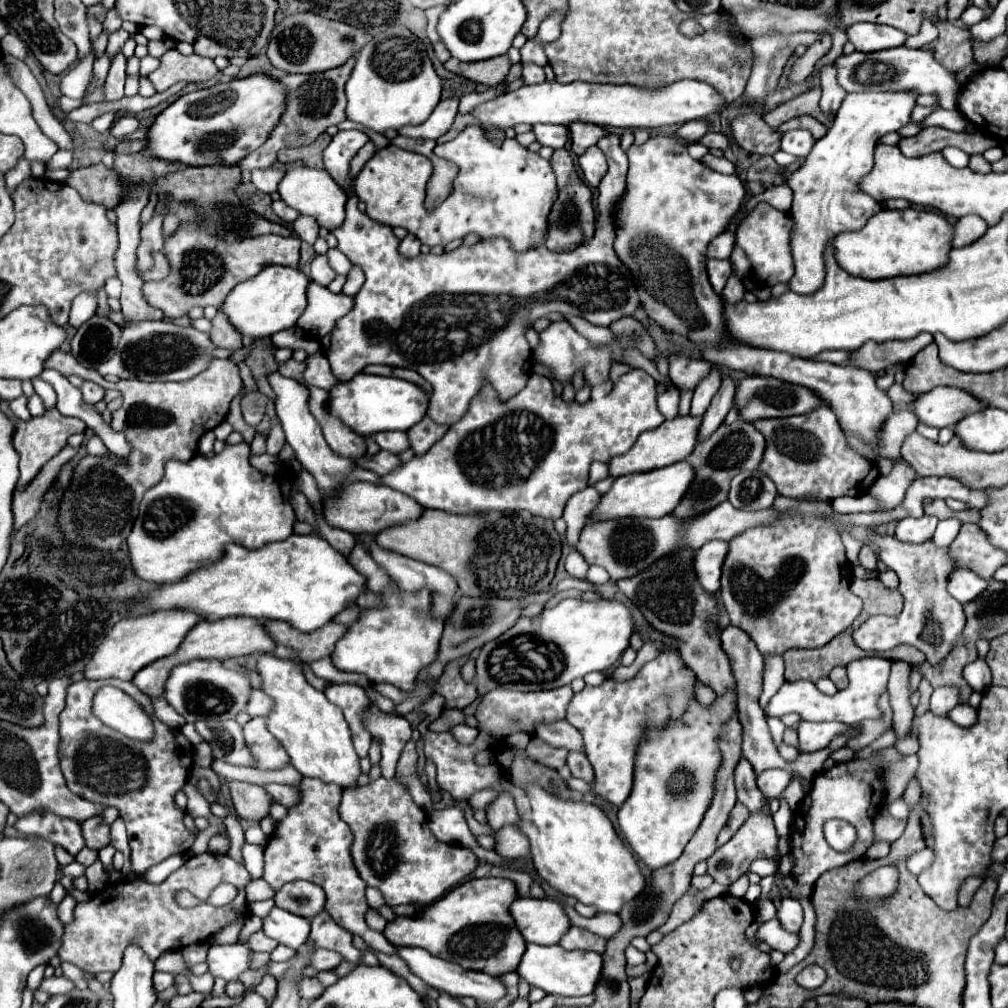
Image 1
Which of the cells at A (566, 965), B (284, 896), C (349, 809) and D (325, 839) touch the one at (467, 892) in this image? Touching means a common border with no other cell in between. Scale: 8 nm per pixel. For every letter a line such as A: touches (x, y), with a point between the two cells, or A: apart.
A: touches (521, 956)
B: apart
C: touches (444, 894)
D: touches (388, 941)

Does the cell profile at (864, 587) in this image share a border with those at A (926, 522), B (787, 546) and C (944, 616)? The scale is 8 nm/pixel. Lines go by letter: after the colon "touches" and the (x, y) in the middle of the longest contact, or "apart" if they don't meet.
A: apart
B: touches (859, 597)
C: touches (902, 599)

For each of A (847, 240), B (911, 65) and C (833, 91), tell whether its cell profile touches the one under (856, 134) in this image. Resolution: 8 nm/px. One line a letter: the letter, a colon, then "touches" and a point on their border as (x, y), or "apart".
A: touches (861, 228)
B: touches (884, 91)
C: touches (840, 105)

